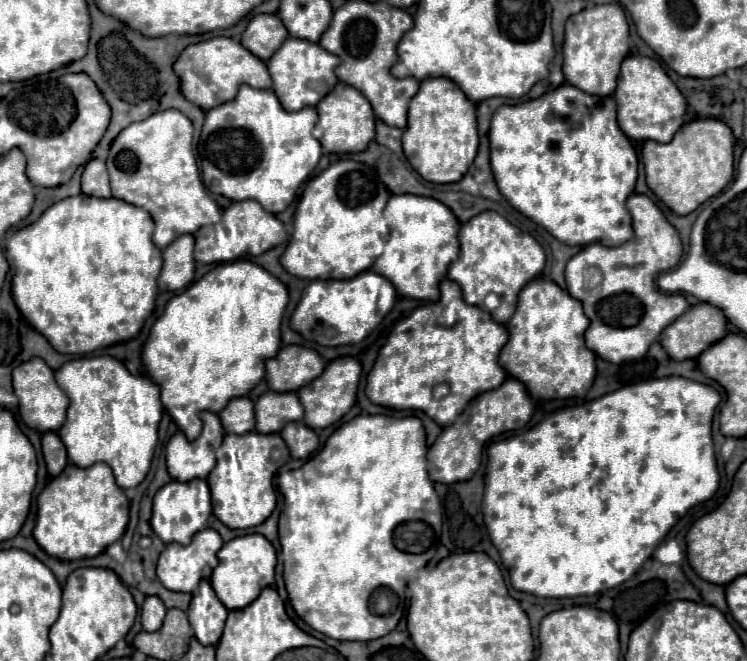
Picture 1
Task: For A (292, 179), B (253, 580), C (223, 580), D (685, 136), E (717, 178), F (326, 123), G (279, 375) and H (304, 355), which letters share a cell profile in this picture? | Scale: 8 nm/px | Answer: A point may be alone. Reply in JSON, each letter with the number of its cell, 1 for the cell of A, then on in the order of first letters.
{"A":1,"B":2,"C":2,"D":3,"E":3,"F":4,"G":5,"H":5}

